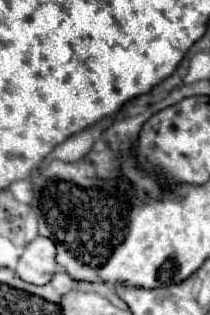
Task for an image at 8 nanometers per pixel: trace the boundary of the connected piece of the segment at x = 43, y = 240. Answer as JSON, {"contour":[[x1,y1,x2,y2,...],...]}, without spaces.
{"contour":[[36,237,20,257,16,273,34,285,44,285,58,271,56,245,48,237]]}

